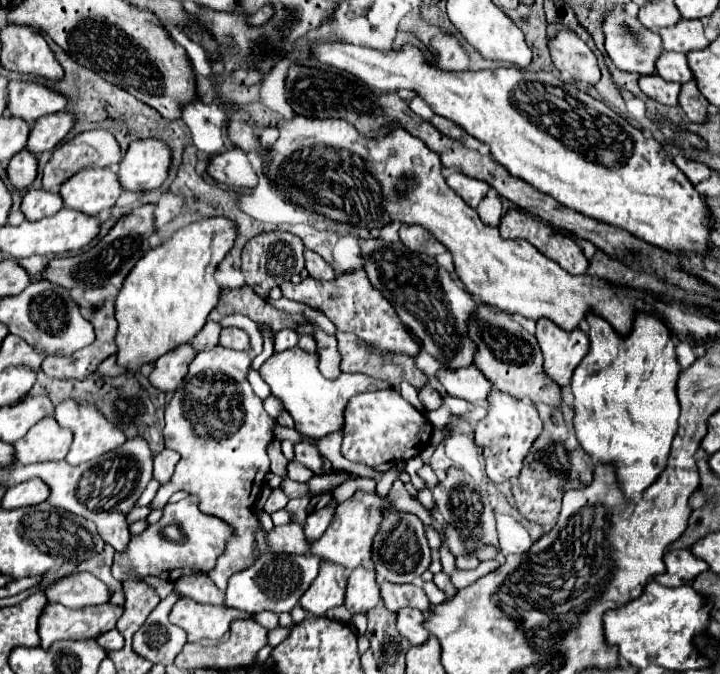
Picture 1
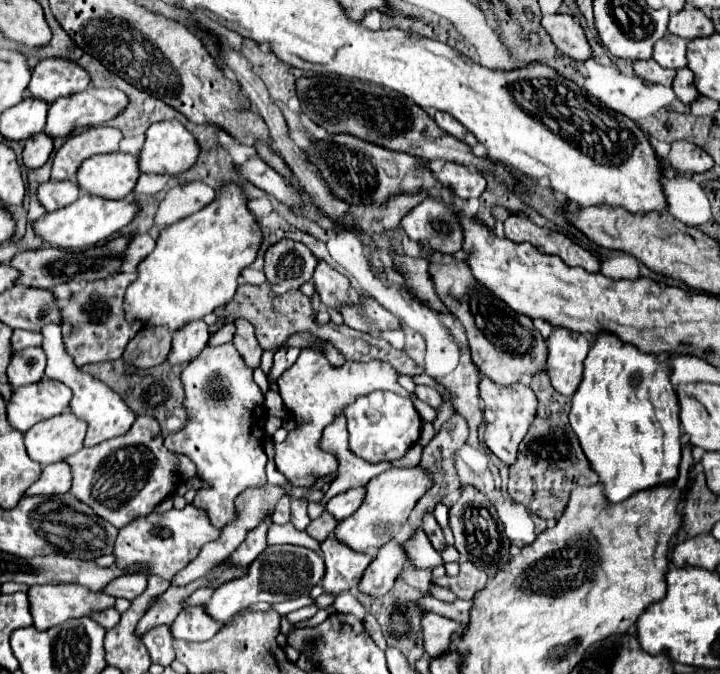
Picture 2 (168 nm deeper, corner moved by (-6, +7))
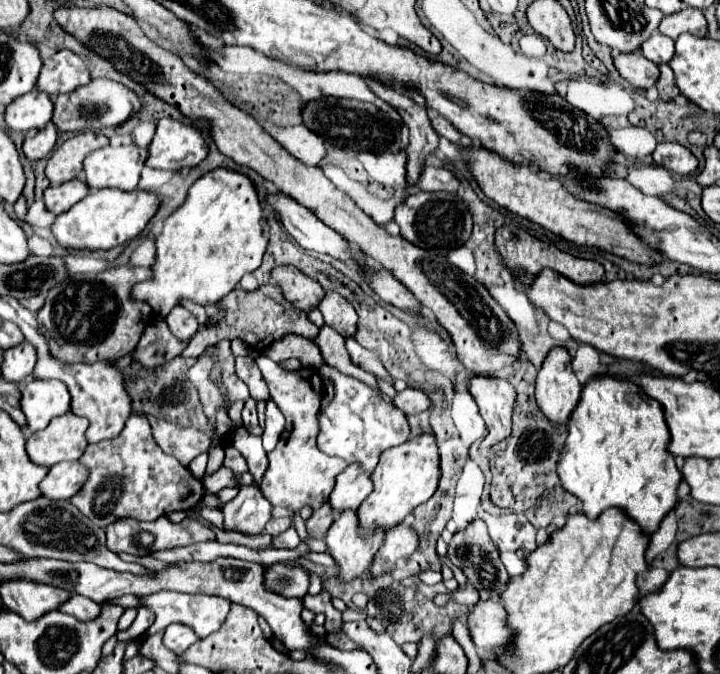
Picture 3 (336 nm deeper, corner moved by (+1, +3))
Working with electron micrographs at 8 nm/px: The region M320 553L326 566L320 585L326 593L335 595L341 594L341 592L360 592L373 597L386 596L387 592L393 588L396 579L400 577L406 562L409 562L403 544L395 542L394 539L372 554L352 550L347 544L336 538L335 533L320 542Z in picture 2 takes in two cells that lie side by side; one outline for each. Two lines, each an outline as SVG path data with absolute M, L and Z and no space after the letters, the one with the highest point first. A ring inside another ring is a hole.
M335 533L320 542L320 553L326 566L320 585L326 593L335 595L357 592L365 569L374 559L372 553L352 550Z
M390 540L374 554L358 584L357 592L373 597L386 596L396 579L400 577L404 565L409 562L403 544Z

